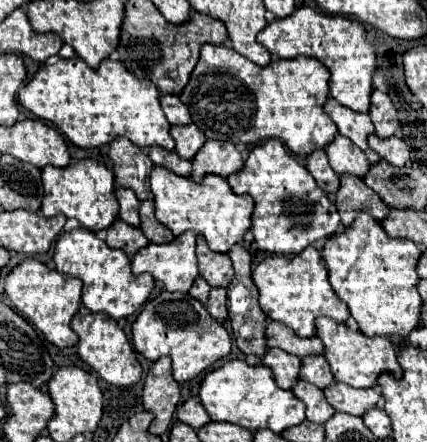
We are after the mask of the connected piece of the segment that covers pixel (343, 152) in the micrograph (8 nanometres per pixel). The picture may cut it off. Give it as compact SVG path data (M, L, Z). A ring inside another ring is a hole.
M336 136L332 144L326 148L330 166L336 174L352 174L358 178L364 178L370 170L370 162L362 154L358 146L354 146L346 136Z

